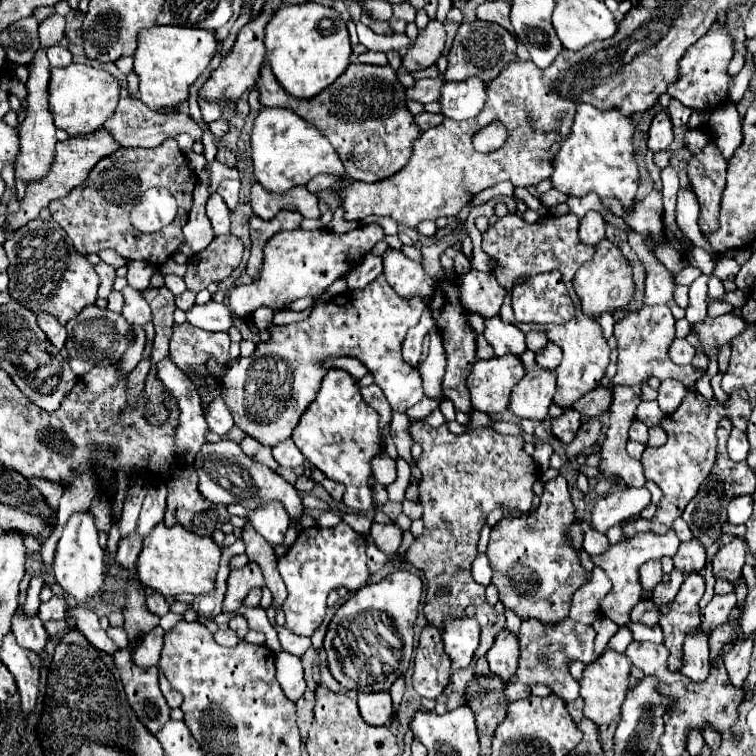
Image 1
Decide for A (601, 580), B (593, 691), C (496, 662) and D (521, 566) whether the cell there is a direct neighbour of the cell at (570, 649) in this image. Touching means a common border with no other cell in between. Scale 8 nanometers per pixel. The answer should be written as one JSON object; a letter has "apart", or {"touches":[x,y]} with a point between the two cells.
{"A":{"touches":[578,621]},"B":{"touches":[579,688]},"C":{"touches":[518,656]},"D":{"touches":[543,623]}}

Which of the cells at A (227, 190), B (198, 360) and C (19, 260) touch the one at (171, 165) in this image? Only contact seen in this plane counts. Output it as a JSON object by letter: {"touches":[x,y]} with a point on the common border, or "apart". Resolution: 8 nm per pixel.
{"A":"apart","B":"apart","C":{"touches":[68,237]}}

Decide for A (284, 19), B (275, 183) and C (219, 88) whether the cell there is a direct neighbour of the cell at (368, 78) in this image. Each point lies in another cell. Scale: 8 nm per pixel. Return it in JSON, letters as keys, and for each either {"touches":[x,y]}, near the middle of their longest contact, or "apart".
{"A":{"touches":[296,96]},"B":{"touches":[315,128]},"C":{"touches":[259,73]}}

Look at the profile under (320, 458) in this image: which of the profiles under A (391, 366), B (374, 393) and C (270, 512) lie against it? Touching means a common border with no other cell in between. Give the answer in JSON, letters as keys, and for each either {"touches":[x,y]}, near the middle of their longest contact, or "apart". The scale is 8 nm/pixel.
{"A":{"touches":[309,403]},"B":{"touches":[372,407]},"C":"apart"}

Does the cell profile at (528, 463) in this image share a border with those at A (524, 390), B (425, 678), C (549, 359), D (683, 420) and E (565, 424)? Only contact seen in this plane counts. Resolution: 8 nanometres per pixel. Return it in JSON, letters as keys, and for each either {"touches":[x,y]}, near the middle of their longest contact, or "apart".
{"A":"apart","B":{"touches":[435,626]},"C":"apart","D":"apart","E":"apart"}

